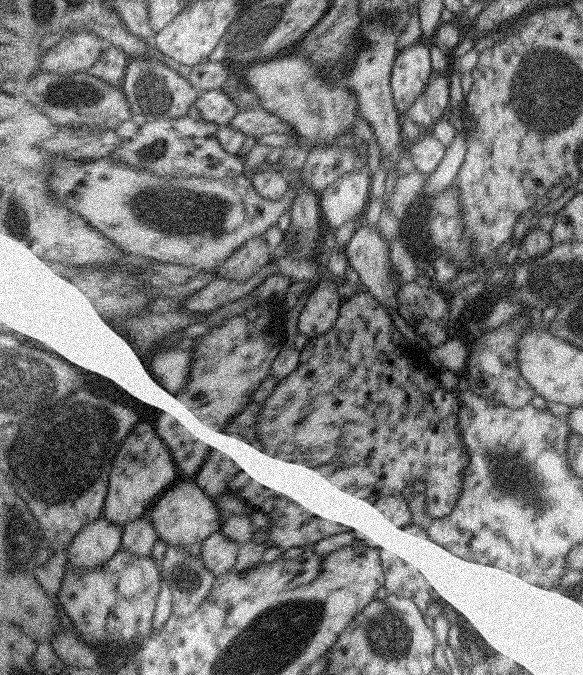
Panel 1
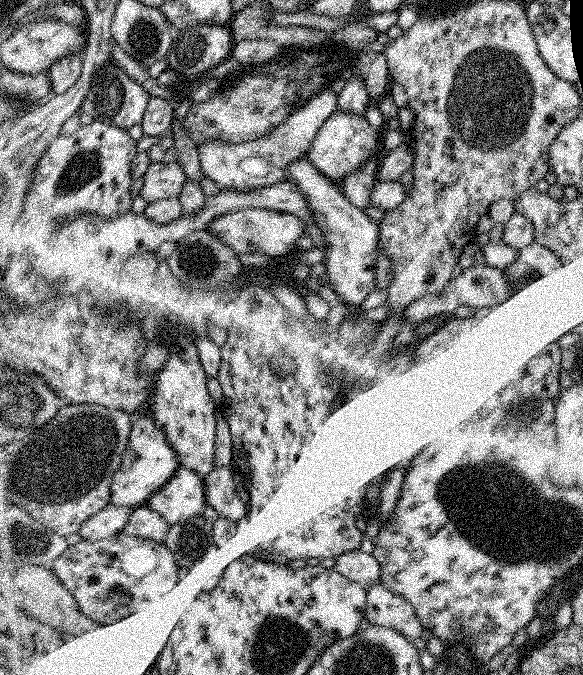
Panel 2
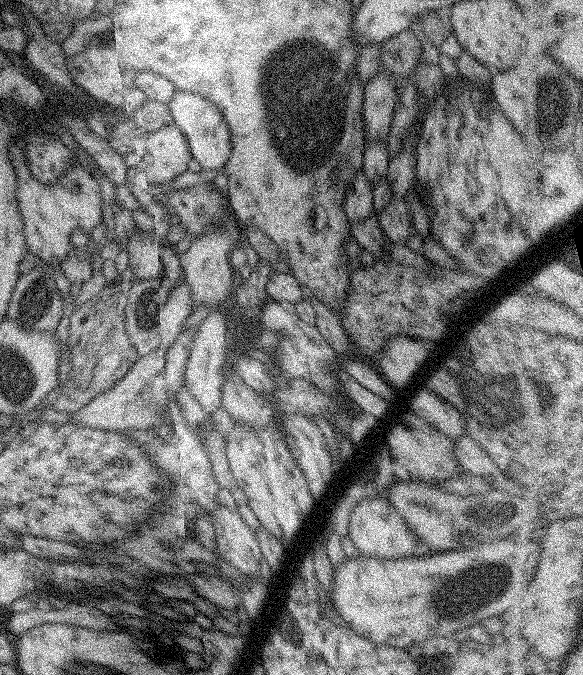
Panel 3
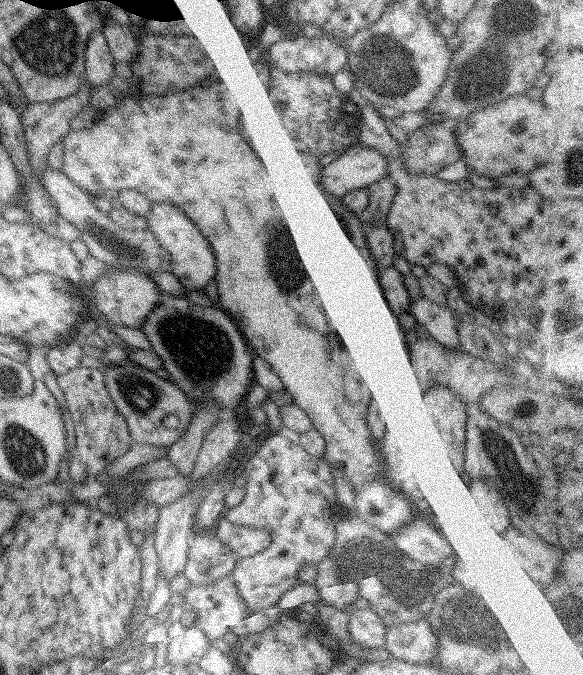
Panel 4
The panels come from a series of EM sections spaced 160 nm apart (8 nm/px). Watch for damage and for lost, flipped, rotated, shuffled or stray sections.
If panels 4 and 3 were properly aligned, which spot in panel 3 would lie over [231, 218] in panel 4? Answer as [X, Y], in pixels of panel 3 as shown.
[265, 82]

